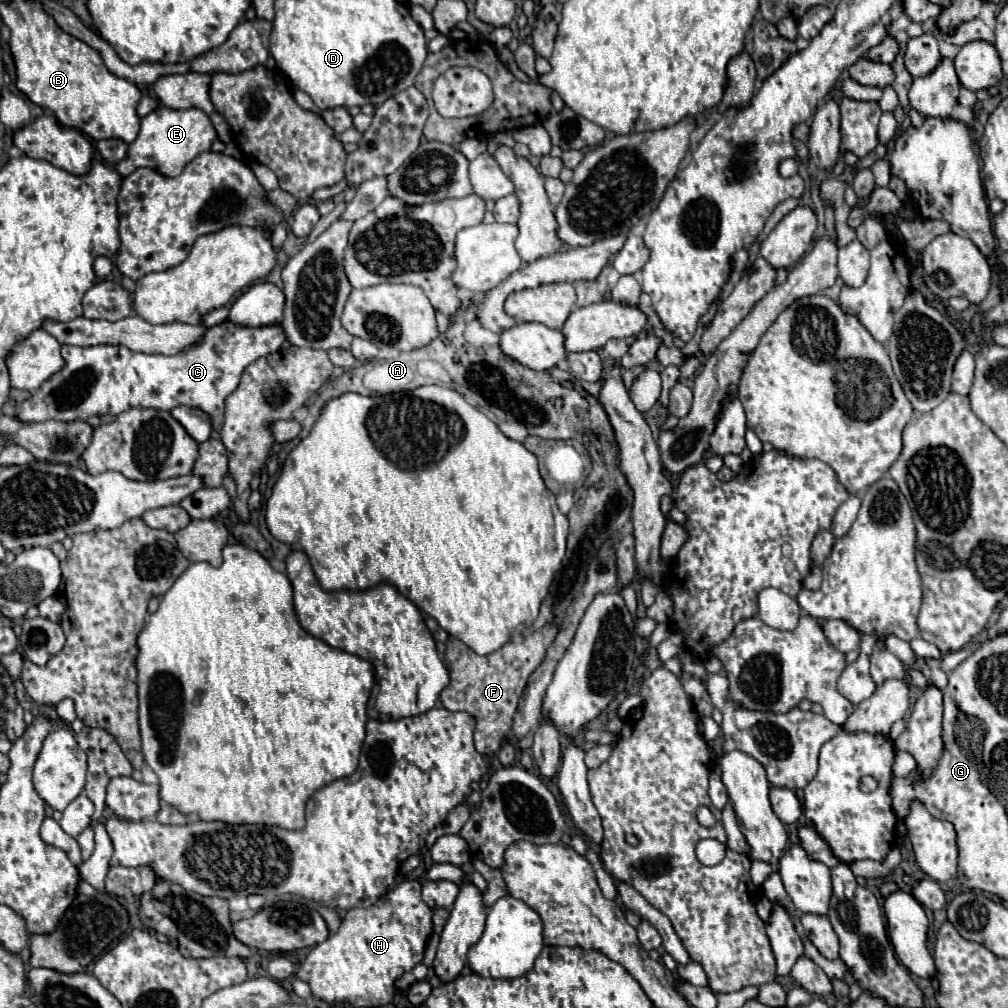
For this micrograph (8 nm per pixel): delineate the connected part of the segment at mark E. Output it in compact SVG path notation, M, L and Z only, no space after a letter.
M158 106L154 112L142 118L140 134L138 138L130 144L128 156L116 164L116 170L122 176L132 174L136 168L152 168L160 172L162 176L174 178L178 176L184 166L194 160L200 152L210 150L212 142L216 138L216 130L210 122L210 118L198 110L198 108L188 108L188 110L170 110L164 106Z

